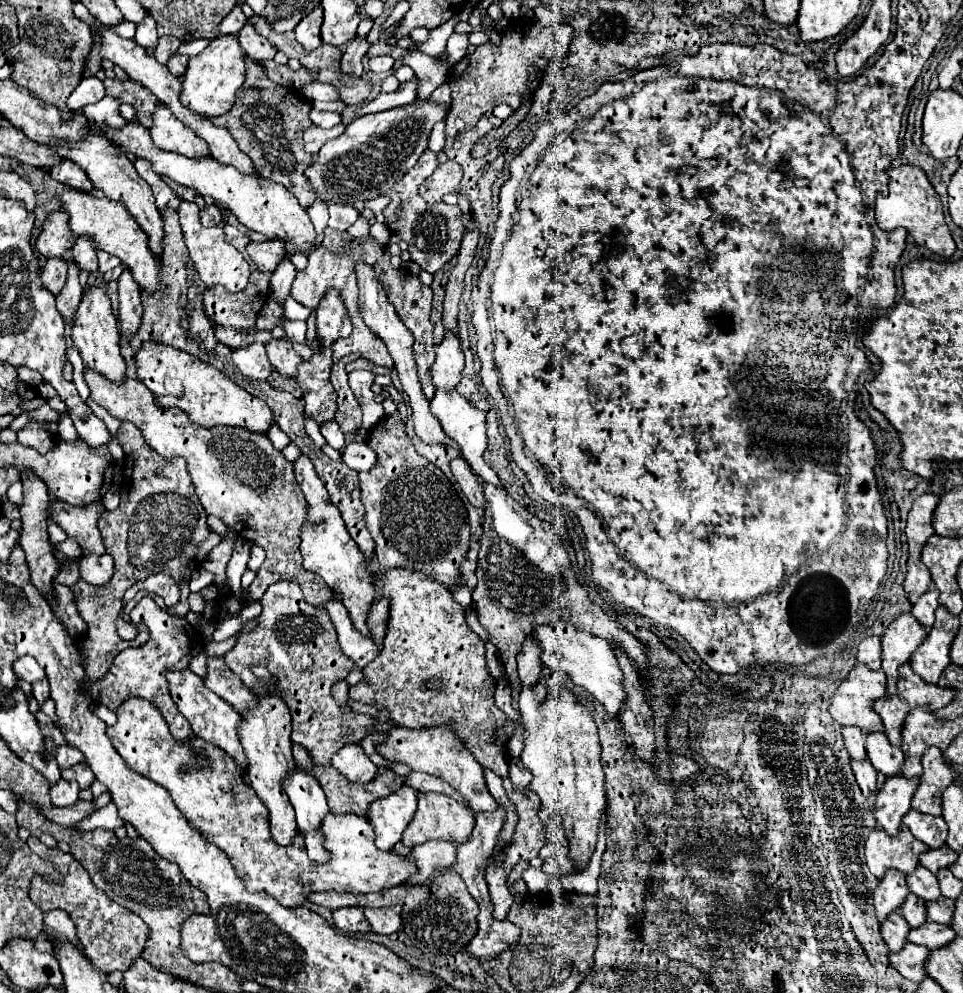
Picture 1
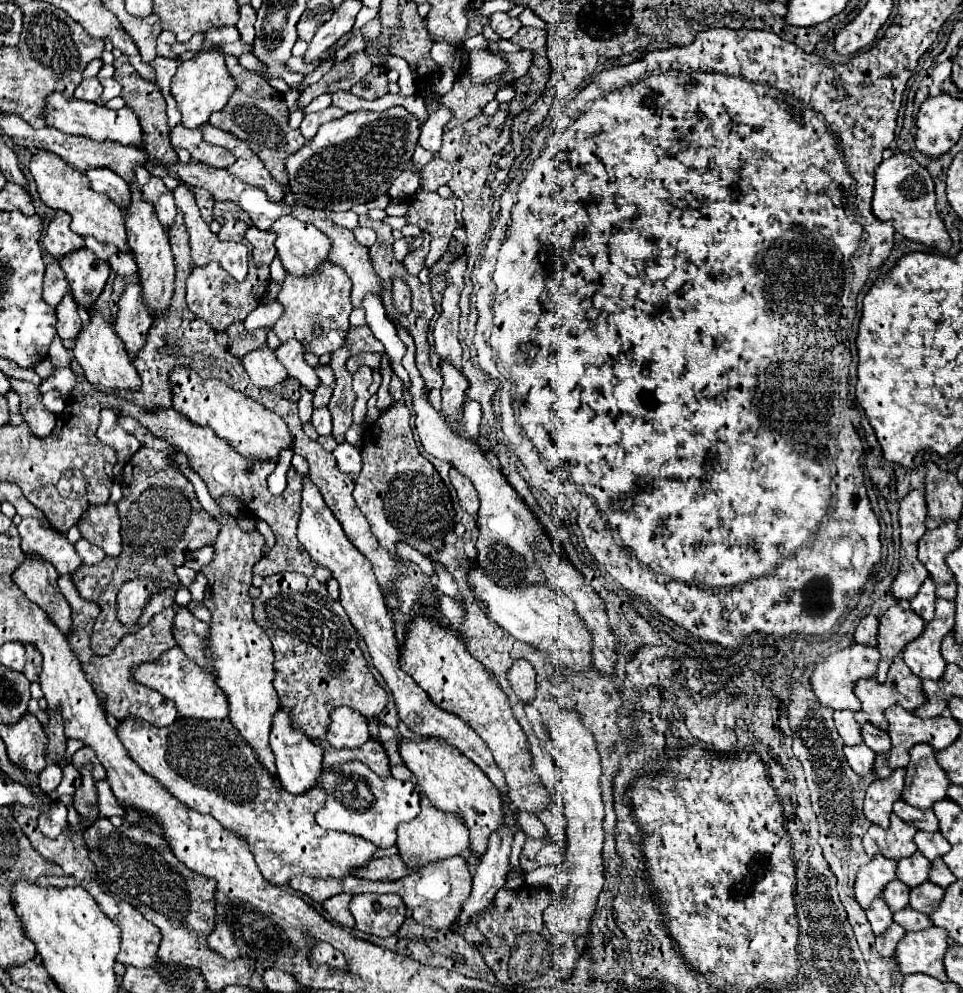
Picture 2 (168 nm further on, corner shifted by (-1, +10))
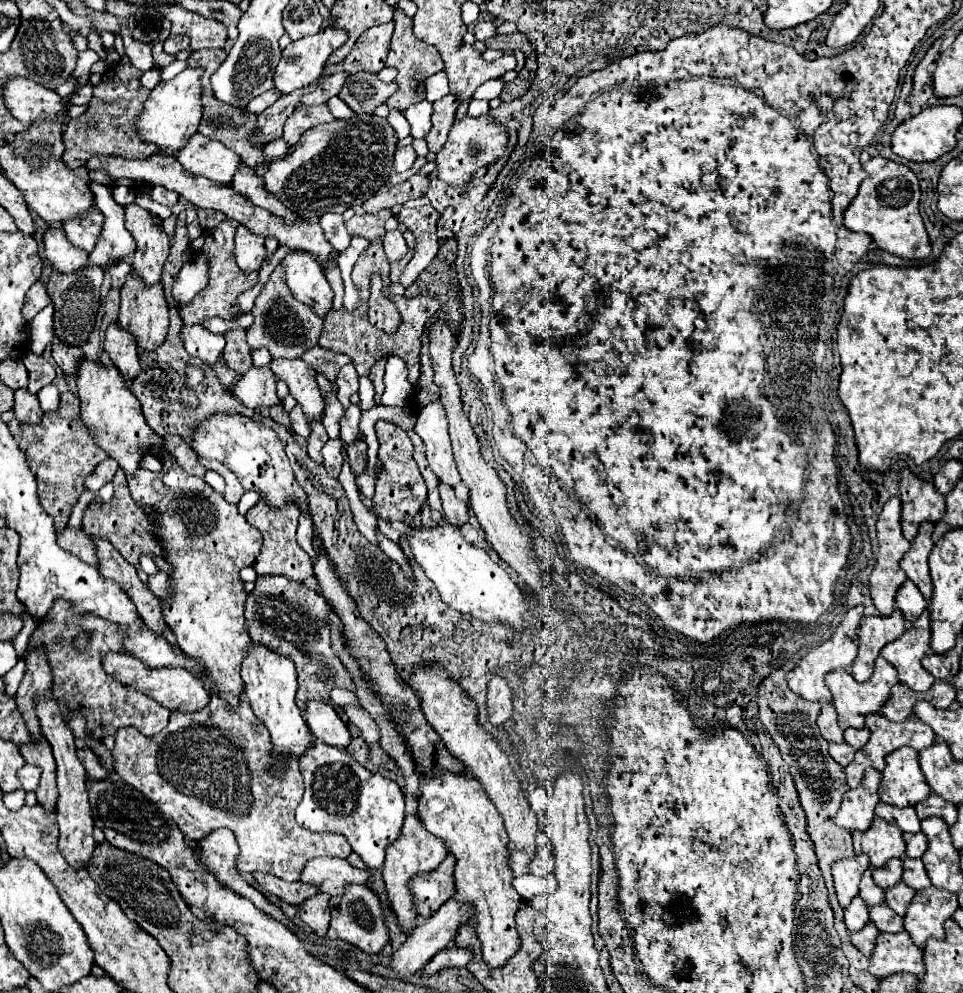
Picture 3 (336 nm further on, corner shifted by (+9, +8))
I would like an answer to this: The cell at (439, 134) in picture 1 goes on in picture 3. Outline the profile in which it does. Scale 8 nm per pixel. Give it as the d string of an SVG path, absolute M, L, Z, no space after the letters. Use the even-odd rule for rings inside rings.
M396 150L394 152L394 172L406 172L416 160L416 152L414 150Z

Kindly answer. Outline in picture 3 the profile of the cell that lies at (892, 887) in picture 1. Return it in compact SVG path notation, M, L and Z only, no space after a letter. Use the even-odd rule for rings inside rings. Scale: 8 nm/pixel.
M860 854L860 856L852 856L852 858L844 858L844 860L836 860L832 864L832 878L834 878L834 888L836 888L836 896L842 908L846 908L852 900L852 896L856 896L856 888L860 884L860 876L862 872L868 868L868 856Z

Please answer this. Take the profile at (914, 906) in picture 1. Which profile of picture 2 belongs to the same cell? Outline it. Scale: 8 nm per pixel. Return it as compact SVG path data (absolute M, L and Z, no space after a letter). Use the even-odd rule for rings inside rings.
M890 882L890 886L886 886L886 890L882 892L886 904L890 906L892 912L898 912L898 910L904 910L908 908L908 900L910 900L910 888L904 884L904 882Z

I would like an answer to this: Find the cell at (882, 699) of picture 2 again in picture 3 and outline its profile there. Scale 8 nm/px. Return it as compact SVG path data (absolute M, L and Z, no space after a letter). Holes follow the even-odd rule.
M878 656L878 660L874 662L874 672L868 682L862 682L862 684L856 682L848 670L828 672L824 682L828 684L828 690L832 692L832 704L838 714L838 724L842 728L864 728L864 716L878 712L884 706L884 702L890 696L890 688L898 684L898 676L896 676L896 670L882 656Z

